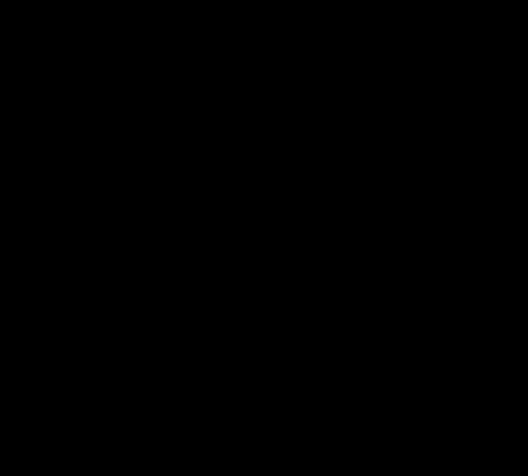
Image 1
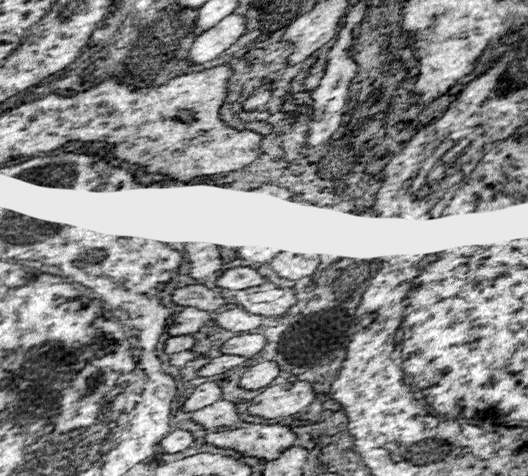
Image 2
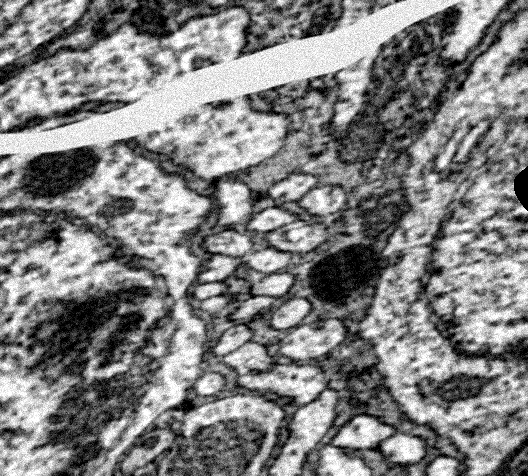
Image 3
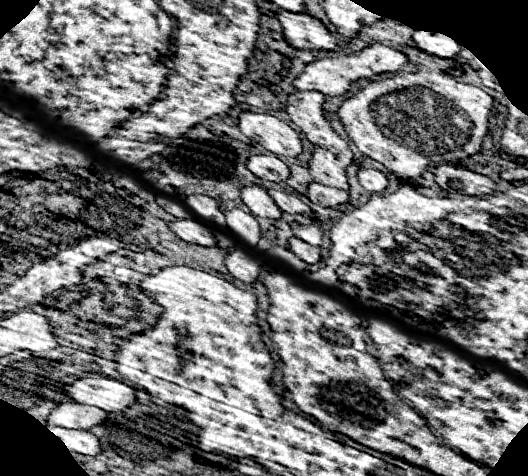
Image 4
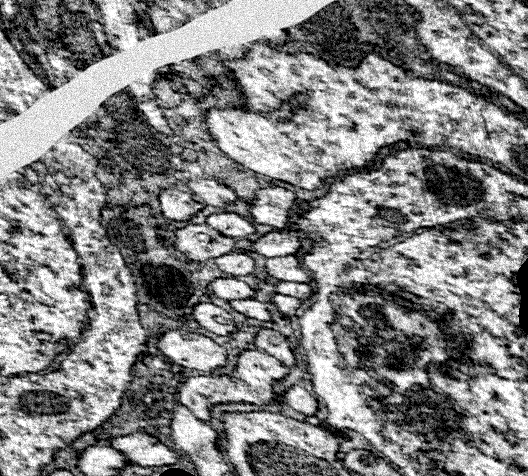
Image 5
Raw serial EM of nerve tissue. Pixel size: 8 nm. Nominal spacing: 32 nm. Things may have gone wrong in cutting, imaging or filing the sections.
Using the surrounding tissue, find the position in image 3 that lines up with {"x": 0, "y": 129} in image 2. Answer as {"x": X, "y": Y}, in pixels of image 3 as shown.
{"x": 14, "y": 91}

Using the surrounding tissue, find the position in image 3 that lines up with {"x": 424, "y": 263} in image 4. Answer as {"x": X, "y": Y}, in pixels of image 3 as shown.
{"x": 118, "y": 363}

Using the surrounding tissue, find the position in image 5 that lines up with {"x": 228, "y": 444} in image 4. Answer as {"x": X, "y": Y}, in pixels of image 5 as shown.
{"x": 390, "y": 79}

